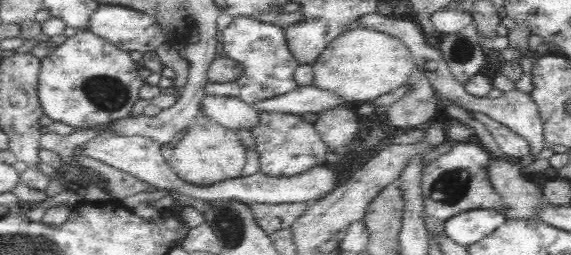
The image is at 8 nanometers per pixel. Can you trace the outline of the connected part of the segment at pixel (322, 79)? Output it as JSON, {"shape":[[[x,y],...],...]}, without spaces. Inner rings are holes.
{"shape":[[[356,26],[329,42],[312,65],[317,88],[338,95],[346,103],[368,103],[405,86],[415,62],[411,51],[399,38]]]}

